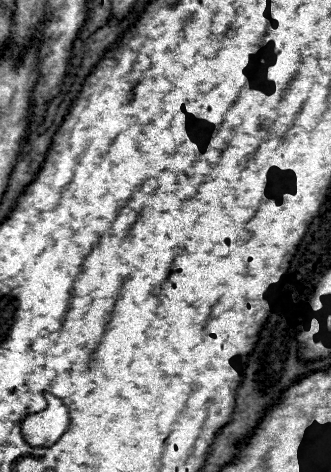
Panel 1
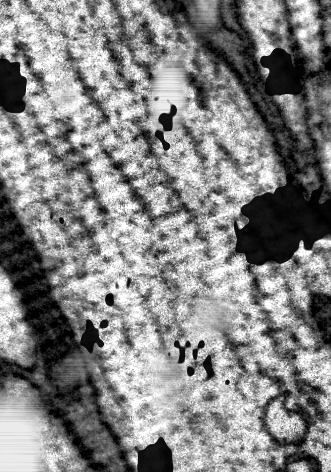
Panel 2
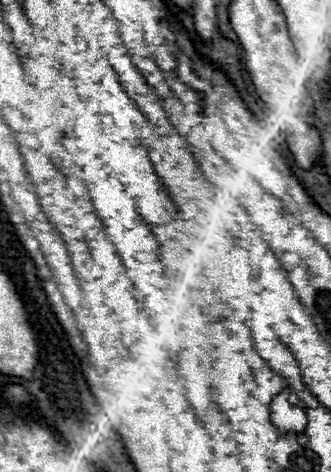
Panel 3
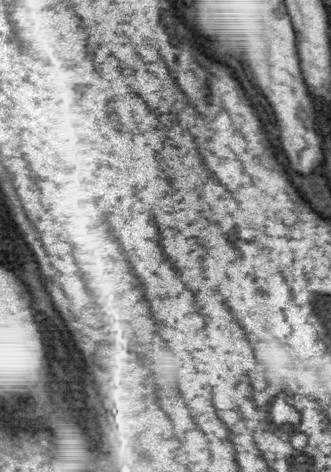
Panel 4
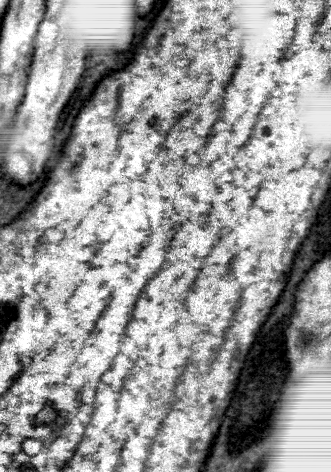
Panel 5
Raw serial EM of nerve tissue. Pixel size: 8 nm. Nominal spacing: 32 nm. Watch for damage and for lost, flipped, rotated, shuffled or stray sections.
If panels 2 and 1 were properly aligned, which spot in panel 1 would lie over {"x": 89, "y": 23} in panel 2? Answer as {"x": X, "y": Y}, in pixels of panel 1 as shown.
{"x": 241, "y": 23}

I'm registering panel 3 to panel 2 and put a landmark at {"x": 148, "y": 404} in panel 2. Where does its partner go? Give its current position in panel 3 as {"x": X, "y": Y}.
{"x": 149, "y": 397}

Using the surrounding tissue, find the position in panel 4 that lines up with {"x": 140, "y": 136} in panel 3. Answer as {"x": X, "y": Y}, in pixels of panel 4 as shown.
{"x": 142, "y": 124}

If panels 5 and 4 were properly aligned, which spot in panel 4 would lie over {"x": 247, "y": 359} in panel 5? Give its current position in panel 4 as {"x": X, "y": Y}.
{"x": 84, "y": 365}

